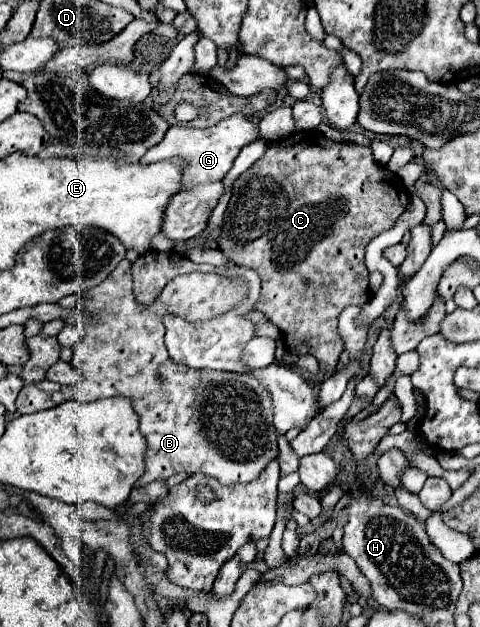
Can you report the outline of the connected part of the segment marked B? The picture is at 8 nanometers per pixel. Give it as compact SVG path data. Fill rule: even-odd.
M122 259L120 261L120 267L116 267L116 271L112 271L112 275L108 275L108 279L104 279L102 283L98 283L96 287L88 289L88 291L80 291L80 305L78 305L78 311L82 315L82 319L92 319L92 325L86 325L86 331L84 335L80 337L80 341L74 345L74 357L72 357L72 365L74 369L80 373L82 381L78 387L72 387L66 391L66 399L62 397L60 401L68 401L68 399L76 399L76 401L98 401L98 399L104 399L104 397L114 397L114 395L122 395L122 397L128 397L134 405L134 411L140 415L140 431L142 435L146 437L146 471L144 475L134 483L134 487L144 487L152 481L166 481L168 477L176 475L176 473L204 473L204 475L212 475L216 477L220 483L224 485L232 485L232 483L250 483L254 481L262 471L264 467L278 455L278 445L276 445L276 431L274 431L274 423L272 423L272 399L270 399L270 393L264 389L264 385L254 379L252 375L244 375L244 373L228 373L228 371L212 371L212 369L190 369L190 367L184 367L184 365L176 365L170 357L168 357L168 351L166 351L166 345L164 345L164 315L166 313L174 313L174 315L180 315L180 317L186 317L190 321L202 321L202 319L214 319L214 317L220 317L228 311L232 311L238 303L242 303L248 295L248 283L240 277L224 277L224 275L218 275L218 273L190 273L190 275L180 275L176 277L174 281L170 281L166 287L164 287L164 293L150 305L140 305L136 303L133 293L133 280L132 273L130 273L130 267L132 263L128 259Z

